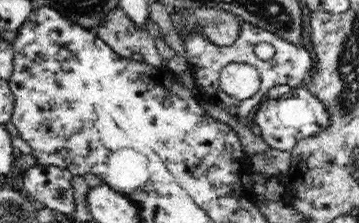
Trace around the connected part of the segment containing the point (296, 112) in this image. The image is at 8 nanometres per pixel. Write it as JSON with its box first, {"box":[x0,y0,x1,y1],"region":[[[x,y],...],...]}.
{"box":[254,88,330,151],"region":[[[291,88],[278,99],[266,99],[260,104],[254,115],[254,123],[261,129],[259,133],[271,149],[291,151],[301,140],[318,135],[330,127],[330,112],[327,106],[306,88]]]}

